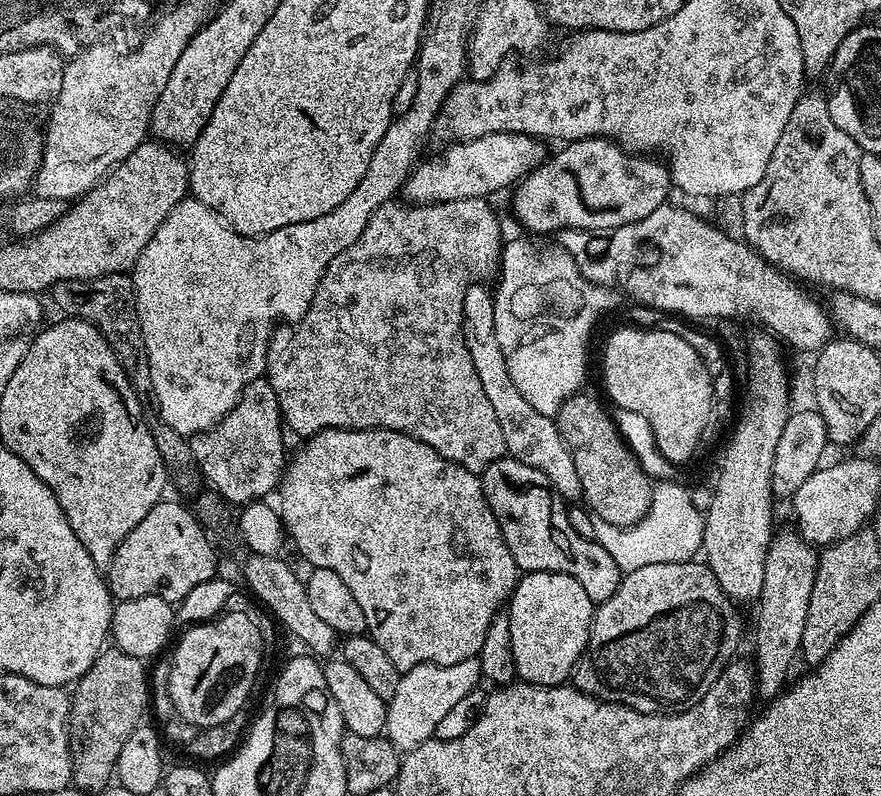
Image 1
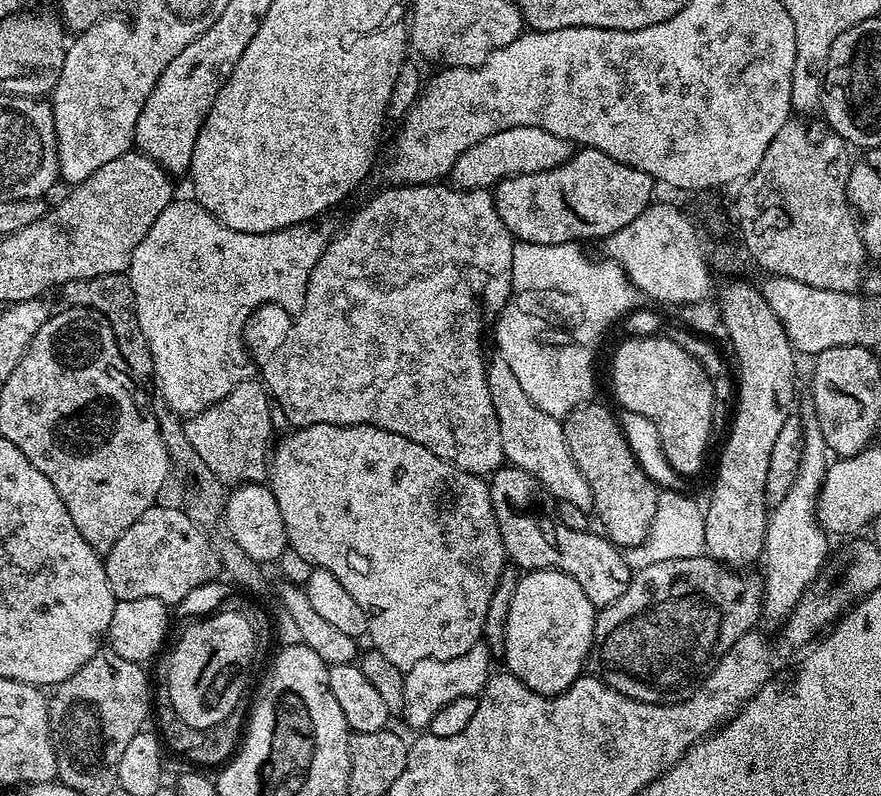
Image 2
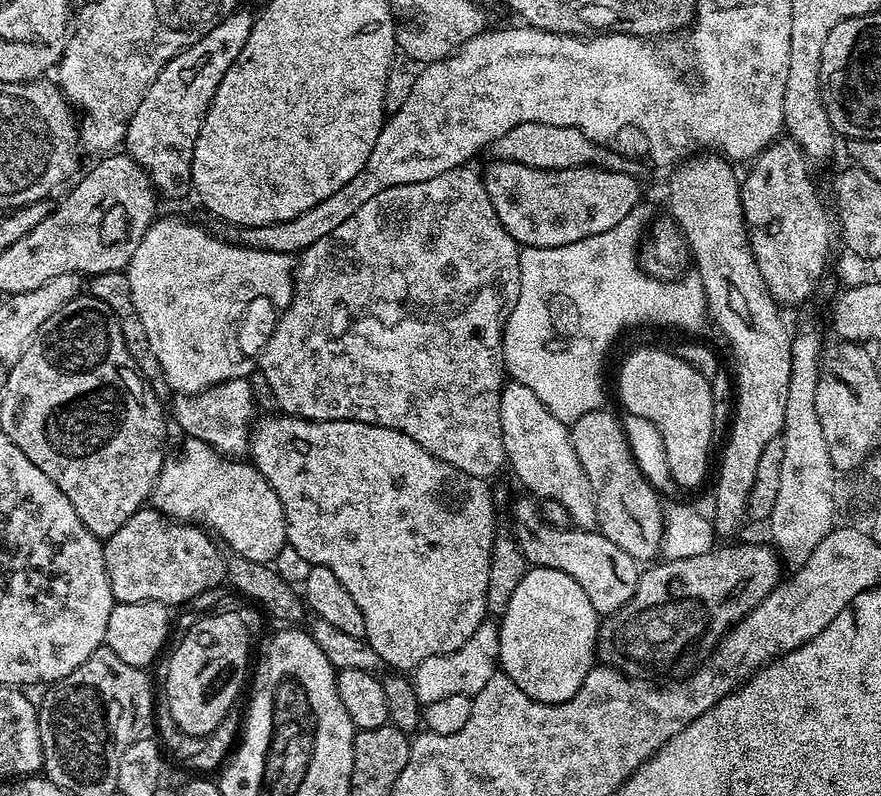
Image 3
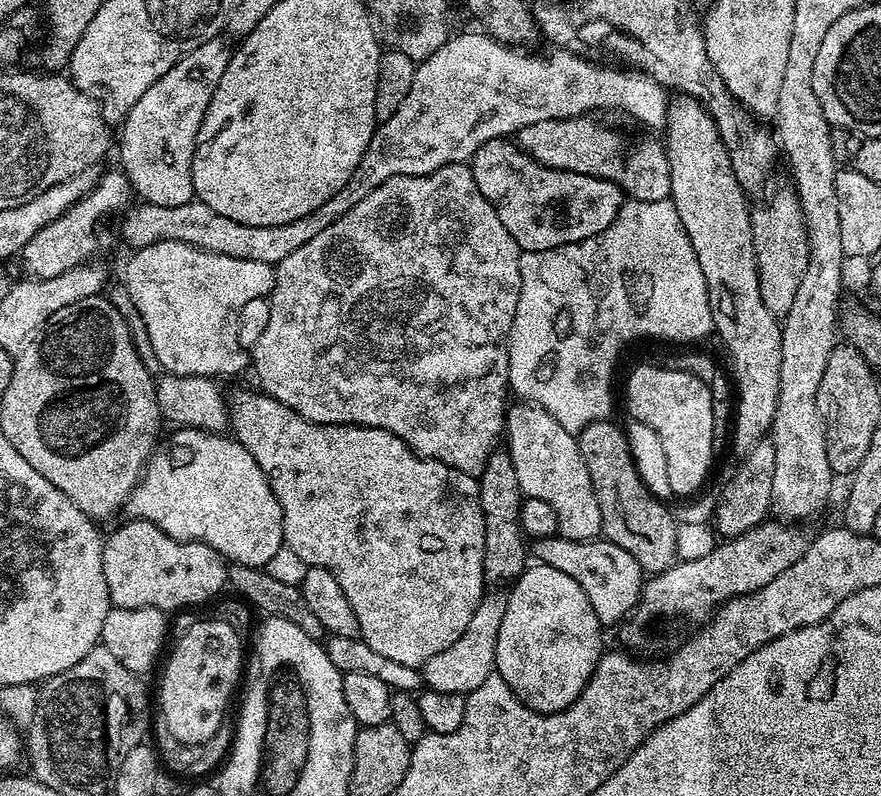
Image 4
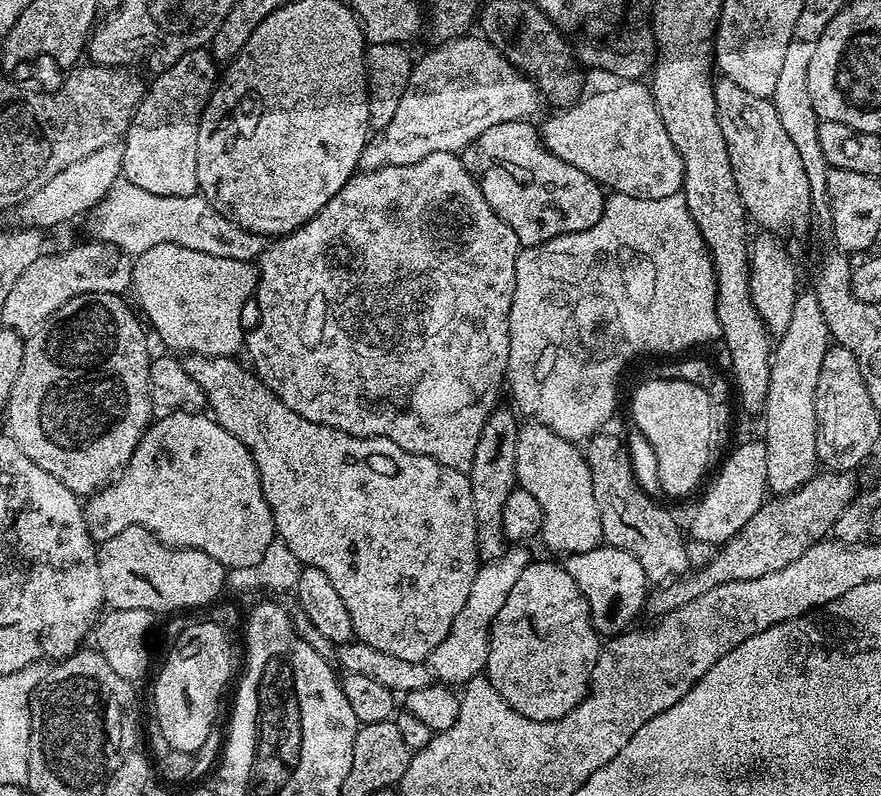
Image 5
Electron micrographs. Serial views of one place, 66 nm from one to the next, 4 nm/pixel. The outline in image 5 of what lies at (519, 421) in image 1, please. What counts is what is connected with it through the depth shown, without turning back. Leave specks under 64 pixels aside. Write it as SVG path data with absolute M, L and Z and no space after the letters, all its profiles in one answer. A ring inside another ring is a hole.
M523 423L519 430L516 462L517 485L540 504L543 512L540 540L558 556L582 553L603 543L601 515L594 499L592 469L573 441L562 439L544 424Z

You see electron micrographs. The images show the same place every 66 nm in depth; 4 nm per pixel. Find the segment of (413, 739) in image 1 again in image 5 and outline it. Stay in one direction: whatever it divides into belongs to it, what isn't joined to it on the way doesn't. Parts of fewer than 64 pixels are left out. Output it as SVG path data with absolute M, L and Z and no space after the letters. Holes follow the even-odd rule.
M509 547L497 560L481 563L476 569L474 586L470 586L466 606L462 606L458 618L454 618L450 634L446 634L443 642L427 658L426 663L437 681L449 686L463 686L487 669L488 635L492 632L492 624L498 618L498 610L502 610L506 603L510 590L514 590L514 582L518 582L522 570L526 570L530 562L530 556L524 548L526 547Z

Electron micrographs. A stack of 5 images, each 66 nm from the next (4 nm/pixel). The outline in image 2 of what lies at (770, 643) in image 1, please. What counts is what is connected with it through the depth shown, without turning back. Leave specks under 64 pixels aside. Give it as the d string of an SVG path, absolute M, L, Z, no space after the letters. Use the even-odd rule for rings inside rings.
M811 410L805 412L805 416L802 416L804 443L800 445L798 474L794 478L790 494L786 494L786 498L782 498L782 502L778 502L771 509L762 553L762 565L764 564L762 612L767 619L769 616L772 620L778 619L777 621L787 618L794 610L794 606L798 606L805 592L815 585L812 583L815 582L816 575L819 574L820 567L828 556L830 536L820 527L820 521L816 518L816 498L820 494L824 475L828 472L830 453L822 438L822 426L818 426L815 412Z

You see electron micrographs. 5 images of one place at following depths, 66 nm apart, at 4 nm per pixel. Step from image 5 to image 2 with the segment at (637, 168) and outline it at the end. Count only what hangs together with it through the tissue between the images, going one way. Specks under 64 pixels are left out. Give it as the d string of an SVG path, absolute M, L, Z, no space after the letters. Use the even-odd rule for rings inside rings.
M510 126L510 130L498 130L498 134L490 134L482 138L482 142L470 146L470 150L454 162L450 176L457 188L488 190L507 176L538 174L560 168L572 157L573 151L572 141L558 138L558 134L550 134L550 130L542 130L538 126Z

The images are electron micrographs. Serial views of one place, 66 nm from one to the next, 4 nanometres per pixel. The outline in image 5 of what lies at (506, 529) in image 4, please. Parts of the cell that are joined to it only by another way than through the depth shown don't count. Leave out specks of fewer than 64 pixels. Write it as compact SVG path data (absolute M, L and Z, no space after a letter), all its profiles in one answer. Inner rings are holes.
M497 406L490 414L486 426L482 426L482 434L478 436L478 447L474 450L474 462L467 472L470 498L474 498L476 549L481 561L484 562L497 560L506 550L502 520L503 506L511 492L518 487L515 459L521 425L516 422L517 413L511 407L508 408Z

